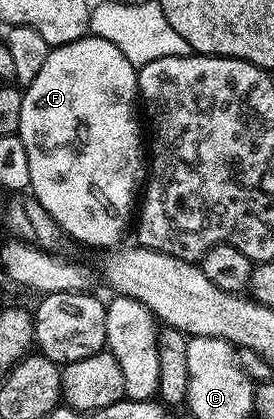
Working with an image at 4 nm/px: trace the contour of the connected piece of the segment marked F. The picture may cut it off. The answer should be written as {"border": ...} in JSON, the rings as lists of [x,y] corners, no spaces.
{"border":[[[90,33],[72,43],[52,47],[49,57],[45,57],[45,65],[41,65],[37,77],[33,77],[31,84],[23,91],[21,121],[17,134],[25,145],[26,155],[29,156],[30,194],[49,213],[49,217],[53,217],[53,221],[64,236],[72,235],[77,242],[84,243],[87,247],[118,248],[124,242],[123,234],[126,233],[127,226],[130,223],[132,226],[133,216],[137,211],[137,196],[141,191],[141,176],[145,171],[145,135],[144,132],[143,135],[139,132],[139,119],[135,116],[138,99],[139,77],[136,67],[127,60],[125,53],[121,53],[121,49],[117,49],[117,45],[109,45],[109,41]]]}

